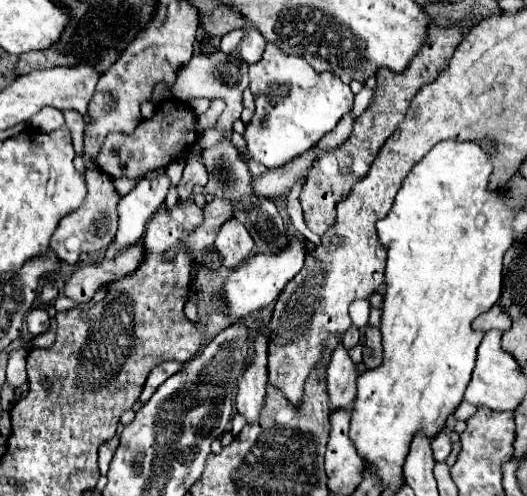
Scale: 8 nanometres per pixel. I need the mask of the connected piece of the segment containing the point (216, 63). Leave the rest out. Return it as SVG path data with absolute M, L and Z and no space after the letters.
M202 41L200 43L200 49L210 53L196 53L188 65L182 65L176 73L176 81L172 85L166 85L166 83L158 83L154 87L154 93L152 93L152 103L154 105L160 105L166 97L174 97L174 99L180 99L184 103L188 103L190 99L224 99L226 101L226 111L222 113L222 117L218 119L218 125L216 129L220 131L232 131L232 123L240 117L240 111L242 111L242 91L248 87L248 65L234 57L234 55L226 55L222 51L216 51L216 45L212 41Z

